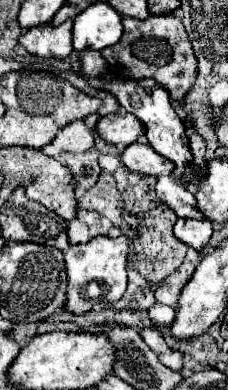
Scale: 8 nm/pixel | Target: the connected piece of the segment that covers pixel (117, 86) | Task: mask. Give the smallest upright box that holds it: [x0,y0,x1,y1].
[84,77,192,180]

